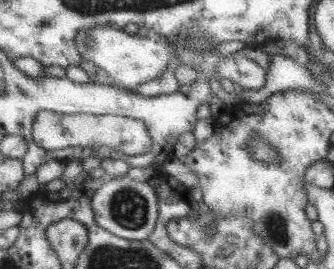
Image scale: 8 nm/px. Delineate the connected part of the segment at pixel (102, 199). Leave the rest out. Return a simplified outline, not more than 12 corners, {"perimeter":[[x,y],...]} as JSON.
{"perimeter":[[108,178],[91,197],[99,226],[147,240],[158,219],[148,182]]}

